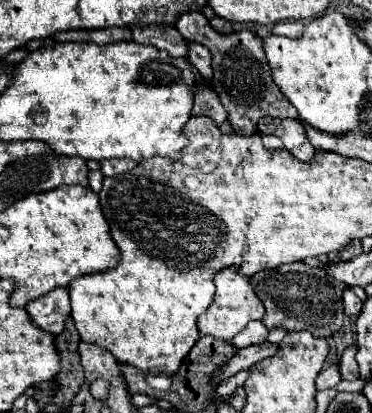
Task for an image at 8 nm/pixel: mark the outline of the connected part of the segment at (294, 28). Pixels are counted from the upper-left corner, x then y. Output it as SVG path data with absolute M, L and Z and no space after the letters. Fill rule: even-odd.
M279 22L273 26L273 34L287 36L287 38L301 38L303 22Z

